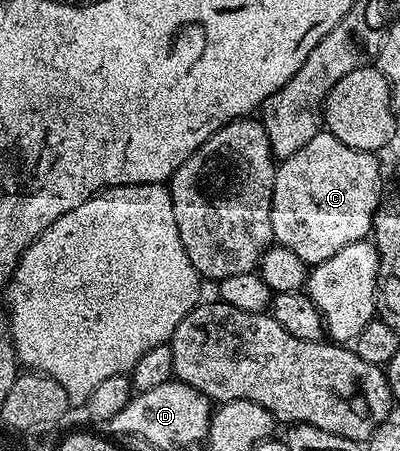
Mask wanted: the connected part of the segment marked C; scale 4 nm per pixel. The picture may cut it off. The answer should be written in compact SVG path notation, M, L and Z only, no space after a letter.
M328 132L317 134L311 140L307 140L307 144L303 144L303 148L299 148L299 152L295 152L295 156L284 159L277 167L275 188L271 200L271 228L273 229L274 243L283 248L291 248L291 252L295 252L295 256L299 256L299 260L303 260L306 267L309 268L318 266L323 260L331 260L331 256L335 256L335 252L339 252L339 248L347 248L347 244L355 244L370 237L373 228L373 217L377 215L377 207L382 205L383 202L381 187L383 187L383 181L376 153L351 148L347 144L343 144L343 140L339 140L335 135Z

